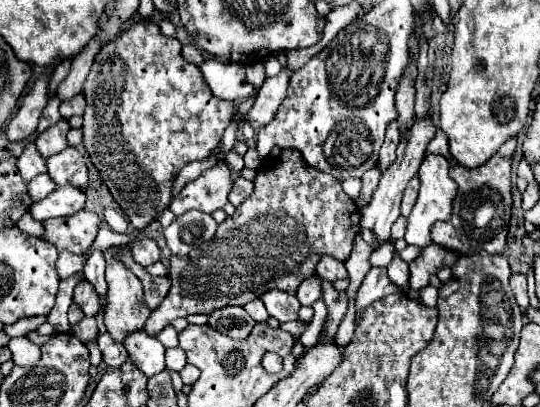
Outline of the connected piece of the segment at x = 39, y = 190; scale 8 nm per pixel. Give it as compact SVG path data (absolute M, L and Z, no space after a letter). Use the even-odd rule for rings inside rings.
M38 175L34 177L30 183L28 183L28 193L32 197L32 201L38 201L38 199L44 199L48 193L52 193L56 189L56 183L52 183L50 175Z

